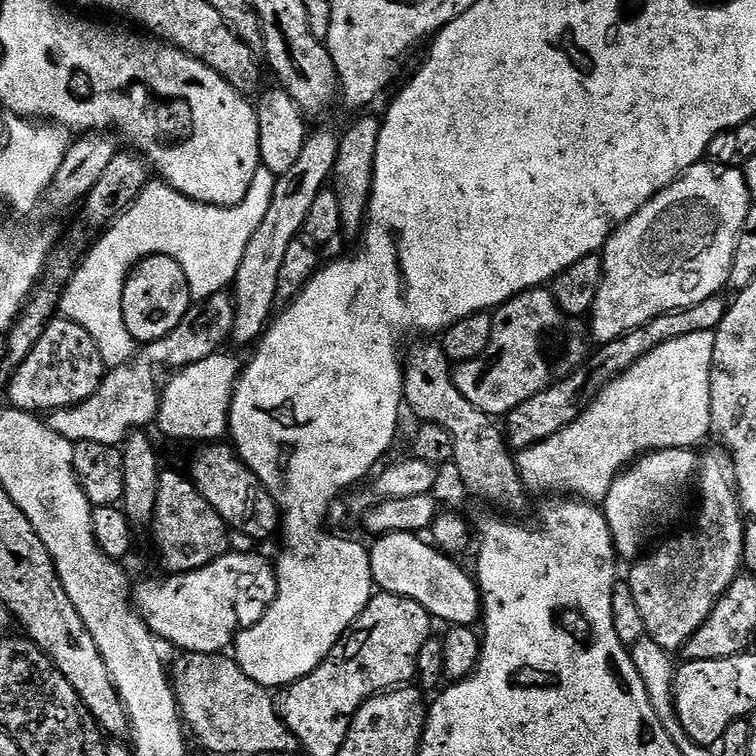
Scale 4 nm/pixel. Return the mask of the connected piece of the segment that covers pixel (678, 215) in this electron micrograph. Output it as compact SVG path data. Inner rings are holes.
M701 162L686 169L683 176L677 178L670 186L666 186L666 190L662 190L657 196L650 198L650 202L646 202L646 206L642 206L642 210L638 210L638 214L634 214L621 228L615 229L612 237L605 242L602 249L604 275L600 277L600 288L596 292L596 300L590 309L590 321L592 320L590 336L593 341L605 342L618 339L628 331L650 322L651 319L669 312L693 307L695 304L723 293L729 287L728 279L730 278L731 263L734 262L735 246L740 238L740 232L743 230L743 224L746 222L750 201L746 190L746 178L740 168L729 168L728 165L719 162L708 163Z

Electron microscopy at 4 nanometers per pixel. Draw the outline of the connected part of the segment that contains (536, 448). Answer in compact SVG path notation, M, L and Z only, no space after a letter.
M715 331L674 338L650 350L624 373L613 377L576 421L570 422L552 437L518 452L516 466L520 470L520 479L523 480L525 489L541 488L544 492L571 494L587 503L600 504L608 496L610 486L620 472L638 457L668 449L668 444L695 449L696 444L702 443L712 432L710 374L715 341Z

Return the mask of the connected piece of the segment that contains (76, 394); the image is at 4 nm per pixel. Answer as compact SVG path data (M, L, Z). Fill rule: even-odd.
M55 318L49 322L48 328L34 346L33 352L18 366L14 378L8 383L7 403L20 412L47 414L60 408L69 408L75 404L86 402L94 390L103 382L106 366L102 362L102 354L98 354L98 346L81 324L67 318Z

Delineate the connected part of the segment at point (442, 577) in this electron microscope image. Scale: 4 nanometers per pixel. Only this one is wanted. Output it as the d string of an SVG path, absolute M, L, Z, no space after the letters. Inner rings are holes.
M392 532L390 535L379 537L374 542L376 544L371 545L369 549L373 583L387 595L406 597L418 602L437 621L442 620L450 626L475 625L481 619L483 611L479 585L469 571L467 574L453 557L445 555L431 543L426 540L424 542L420 538L419 535L411 532Z

